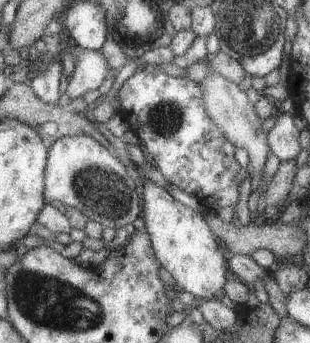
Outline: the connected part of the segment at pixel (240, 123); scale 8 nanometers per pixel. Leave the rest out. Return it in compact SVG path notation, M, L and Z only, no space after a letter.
M207 61L205 63L209 69L209 75L205 80L199 83L202 86L202 99L205 110L209 118L216 124L218 130L222 132L222 135L225 136L234 147L243 148L248 154L248 163L251 169L249 182L251 192L253 192L261 183L260 173L263 172L265 157L270 150L268 142L266 141L266 132L269 123L255 116L253 104L247 102L245 91L242 91L238 84L232 83L224 76L213 71Z

